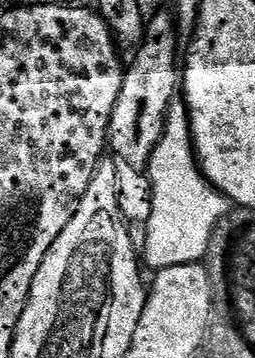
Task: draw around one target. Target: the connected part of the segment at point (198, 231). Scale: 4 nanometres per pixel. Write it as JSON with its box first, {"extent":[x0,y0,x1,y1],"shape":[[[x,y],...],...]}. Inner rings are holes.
{"extent":[143,101,233,268],"shape":[[[173,101],[167,111],[165,128],[147,164],[147,176],[151,186],[150,217],[143,228],[145,250],[143,257],[149,260],[151,268],[165,268],[169,265],[196,264],[208,256],[210,239],[216,232],[217,221],[233,209],[232,201],[222,195],[205,180],[193,152],[192,133],[189,127],[189,112],[184,102]]]}

